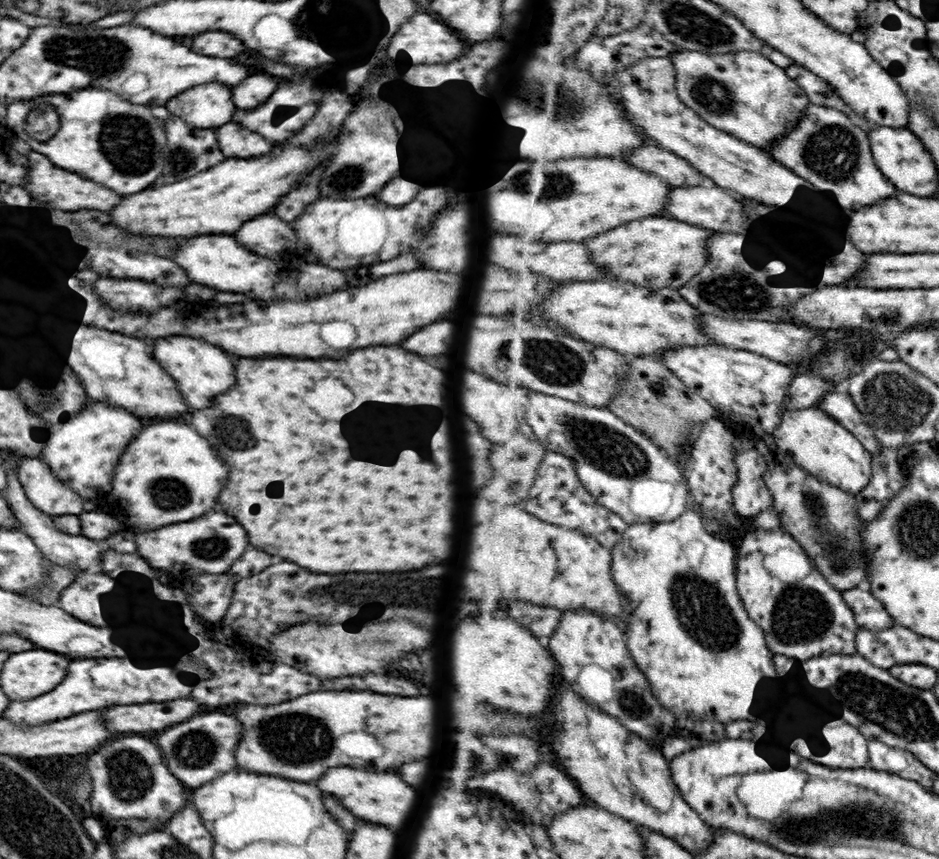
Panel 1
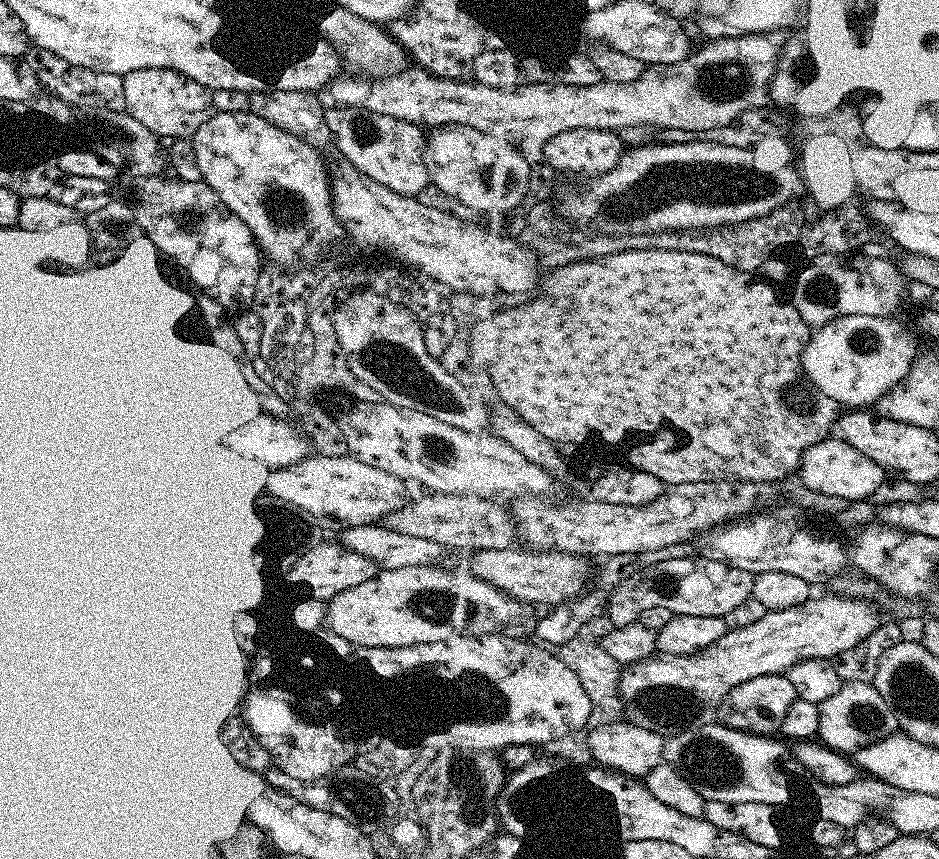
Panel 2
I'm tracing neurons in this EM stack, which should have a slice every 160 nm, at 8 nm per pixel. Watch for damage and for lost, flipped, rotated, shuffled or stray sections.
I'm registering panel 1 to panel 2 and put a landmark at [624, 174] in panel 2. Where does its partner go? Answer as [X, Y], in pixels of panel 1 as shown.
[420, 654]

